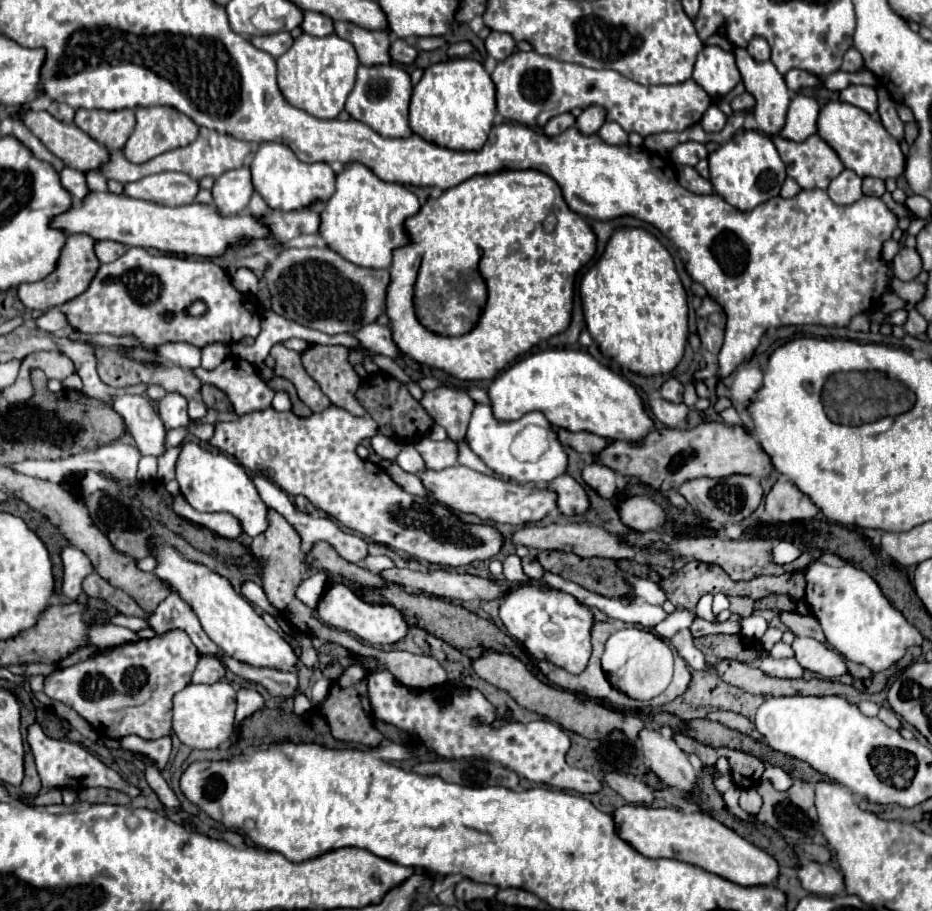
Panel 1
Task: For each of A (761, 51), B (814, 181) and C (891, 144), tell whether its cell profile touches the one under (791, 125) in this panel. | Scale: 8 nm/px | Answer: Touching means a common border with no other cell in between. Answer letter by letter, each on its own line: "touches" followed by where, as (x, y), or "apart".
A: apart
B: touches (798, 141)
C: touches (818, 121)

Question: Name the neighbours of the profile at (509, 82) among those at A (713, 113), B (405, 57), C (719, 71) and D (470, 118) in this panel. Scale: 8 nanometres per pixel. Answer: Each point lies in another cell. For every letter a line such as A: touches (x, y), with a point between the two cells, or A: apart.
A: touches (705, 111)
B: apart
C: touches (702, 87)
D: touches (495, 91)

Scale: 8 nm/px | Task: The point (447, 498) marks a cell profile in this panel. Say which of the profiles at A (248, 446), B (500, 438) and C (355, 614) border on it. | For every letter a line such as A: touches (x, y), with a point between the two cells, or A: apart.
A: touches (443, 505)
B: touches (522, 483)
C: apart

